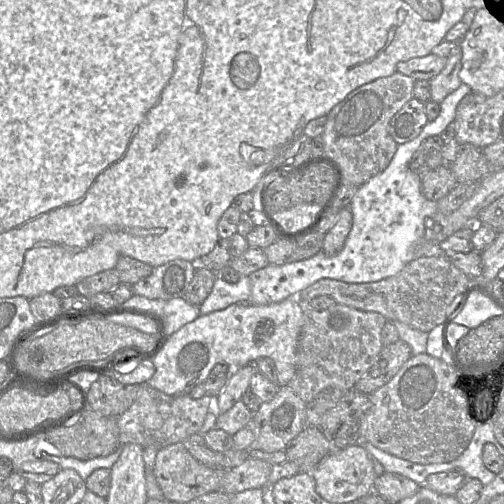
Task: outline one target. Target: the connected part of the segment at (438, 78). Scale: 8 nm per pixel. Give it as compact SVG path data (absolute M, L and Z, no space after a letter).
M458 45L447 57L444 69L430 80L431 100L440 104L460 85L459 72L462 68L462 54Z

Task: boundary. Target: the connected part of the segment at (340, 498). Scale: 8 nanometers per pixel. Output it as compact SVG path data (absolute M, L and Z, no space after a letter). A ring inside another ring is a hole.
M362 444L343 449L334 449L312 469L305 469L315 479L315 489L322 499L329 503L349 503L365 498L374 491L376 473L373 456Z

